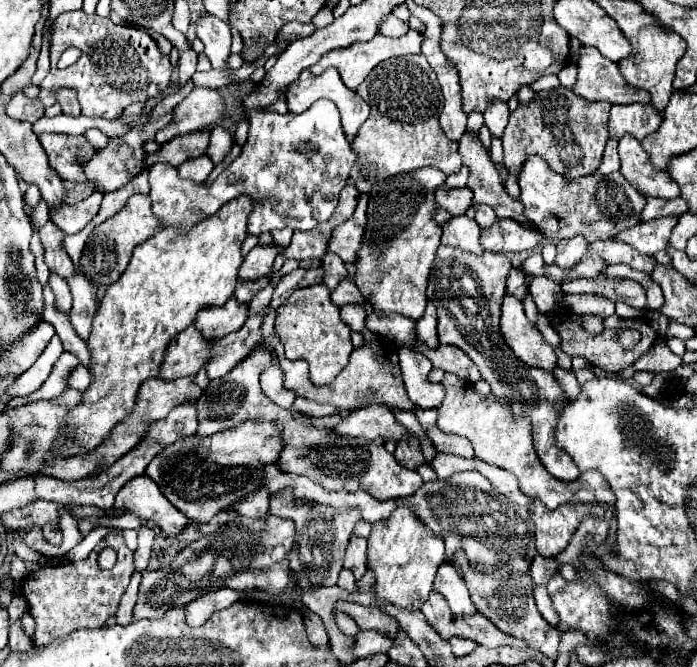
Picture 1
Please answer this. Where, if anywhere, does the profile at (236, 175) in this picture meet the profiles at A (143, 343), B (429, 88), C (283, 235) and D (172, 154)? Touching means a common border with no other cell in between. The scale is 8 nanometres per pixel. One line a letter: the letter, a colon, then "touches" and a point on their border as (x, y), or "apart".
A: touches (215, 212)
B: touches (355, 162)
C: touches (282, 228)
D: touches (165, 163)

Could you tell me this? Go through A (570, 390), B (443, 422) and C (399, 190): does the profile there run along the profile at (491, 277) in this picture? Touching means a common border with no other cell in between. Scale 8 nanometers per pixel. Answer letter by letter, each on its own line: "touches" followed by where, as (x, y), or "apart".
A: touches (560, 384)
B: touches (533, 440)
C: touches (429, 273)

